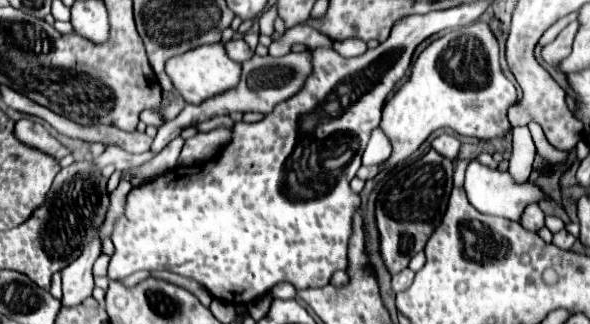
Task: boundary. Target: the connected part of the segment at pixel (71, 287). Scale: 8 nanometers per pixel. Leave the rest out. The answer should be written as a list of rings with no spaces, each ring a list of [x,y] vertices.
[[[96,238],[90,246],[84,248],[84,252],[66,268],[60,270],[62,274],[62,304],[64,306],[76,306],[84,298],[92,294],[94,280],[92,280],[92,264],[100,256],[100,240]]]

